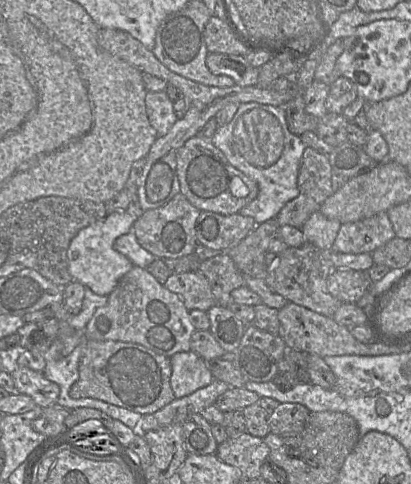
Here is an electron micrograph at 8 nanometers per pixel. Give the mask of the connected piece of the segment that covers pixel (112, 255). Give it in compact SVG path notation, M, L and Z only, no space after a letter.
M115 211L81 229L71 240L67 251L68 271L73 280L90 288L97 295L108 296L134 266L126 256L114 249L113 244L118 237L130 231L136 220L132 211Z

